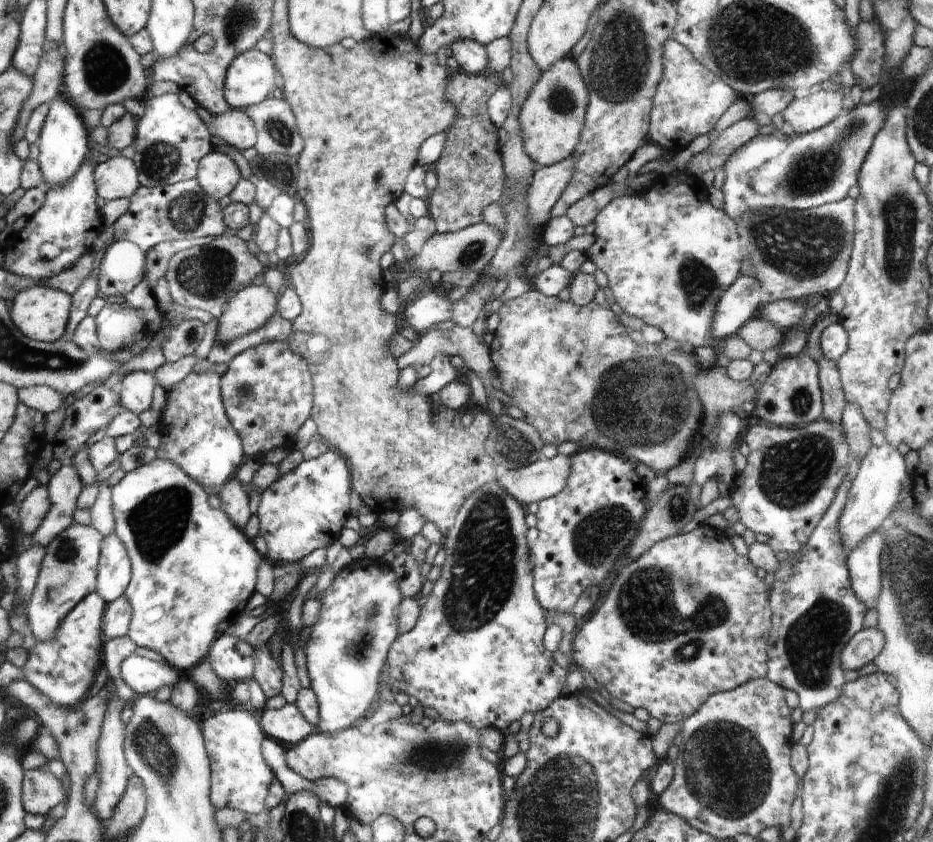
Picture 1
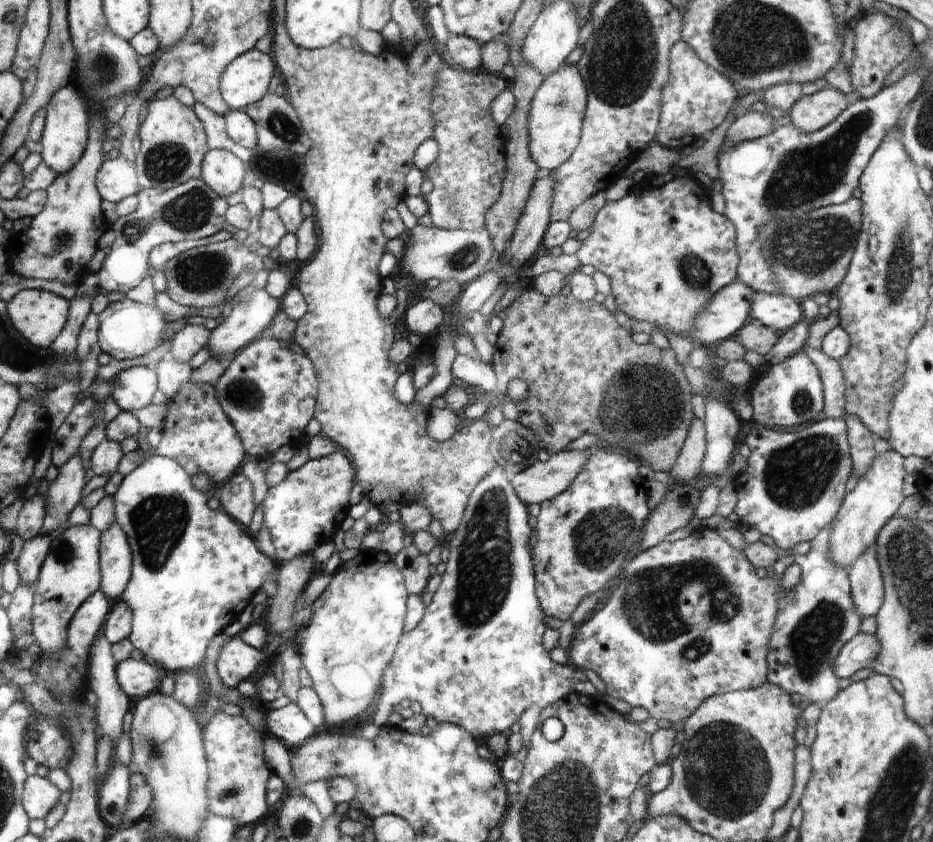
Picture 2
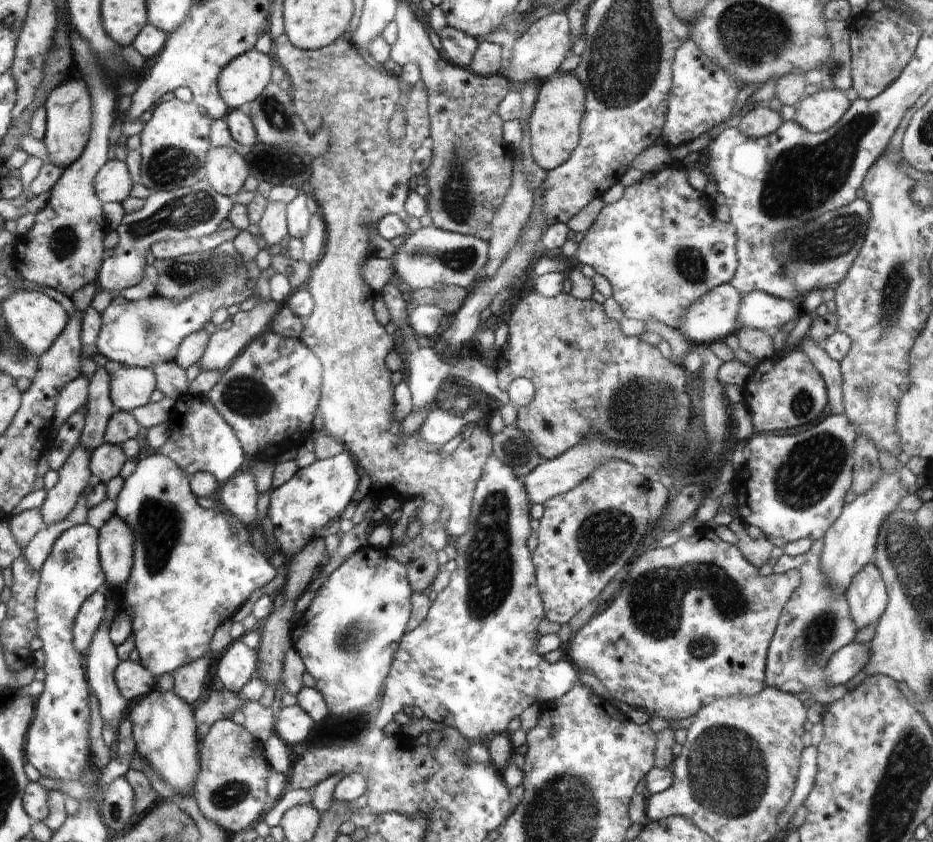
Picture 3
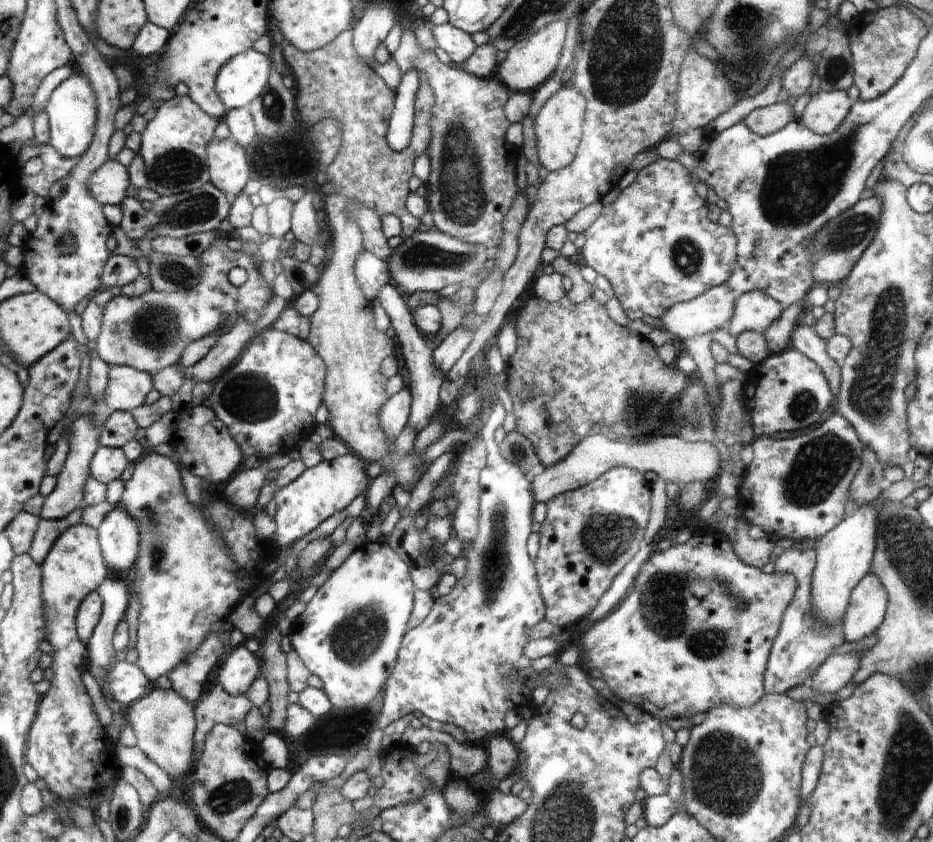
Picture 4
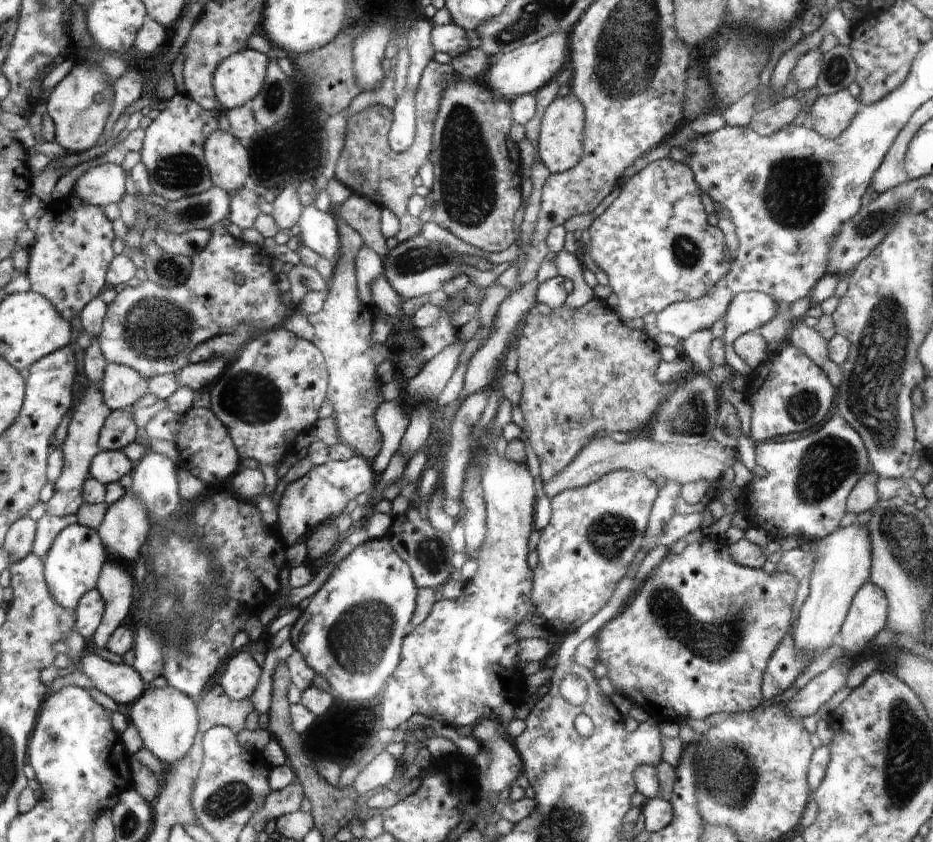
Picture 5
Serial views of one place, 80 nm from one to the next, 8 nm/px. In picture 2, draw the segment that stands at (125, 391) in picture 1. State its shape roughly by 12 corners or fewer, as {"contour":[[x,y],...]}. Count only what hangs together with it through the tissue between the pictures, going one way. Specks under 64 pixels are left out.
{"contour":[[142,365],[112,378],[122,411],[135,413],[152,402],[156,371]]}

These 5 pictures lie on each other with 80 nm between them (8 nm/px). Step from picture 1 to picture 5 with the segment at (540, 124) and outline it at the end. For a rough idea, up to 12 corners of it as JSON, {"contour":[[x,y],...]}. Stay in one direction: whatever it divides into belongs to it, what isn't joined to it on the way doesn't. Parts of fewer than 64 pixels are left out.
{"contour":[[574,93],[546,108],[538,139],[551,173],[581,162],[585,114]]}

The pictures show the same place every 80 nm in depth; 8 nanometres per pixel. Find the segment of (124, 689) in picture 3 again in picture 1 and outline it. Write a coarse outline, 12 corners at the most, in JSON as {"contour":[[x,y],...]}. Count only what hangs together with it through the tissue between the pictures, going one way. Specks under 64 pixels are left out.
{"contour":[[135,653],[121,662],[134,692],[154,695],[180,682],[174,666]]}

